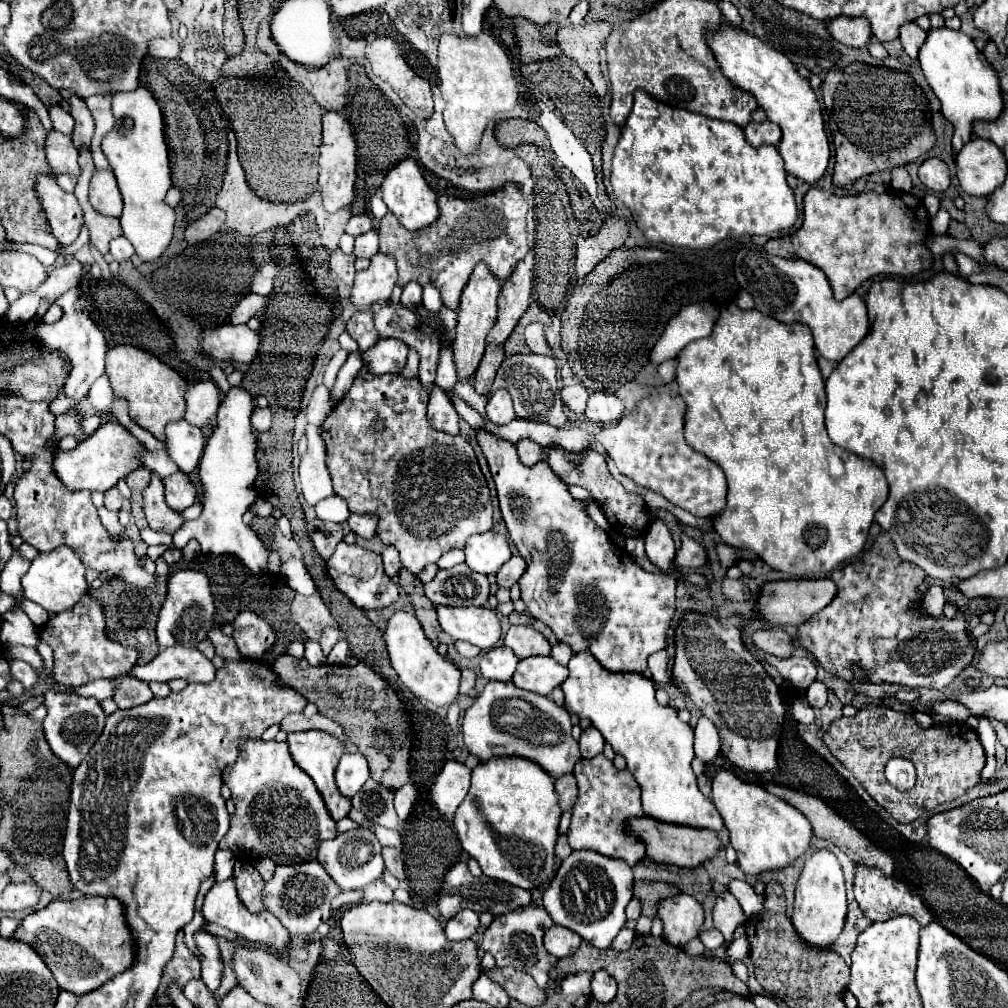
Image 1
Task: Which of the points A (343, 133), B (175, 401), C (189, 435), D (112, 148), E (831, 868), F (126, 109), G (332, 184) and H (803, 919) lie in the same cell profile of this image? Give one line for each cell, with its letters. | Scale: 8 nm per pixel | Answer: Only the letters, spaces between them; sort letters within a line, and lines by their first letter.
A G
B
C
D F
E H

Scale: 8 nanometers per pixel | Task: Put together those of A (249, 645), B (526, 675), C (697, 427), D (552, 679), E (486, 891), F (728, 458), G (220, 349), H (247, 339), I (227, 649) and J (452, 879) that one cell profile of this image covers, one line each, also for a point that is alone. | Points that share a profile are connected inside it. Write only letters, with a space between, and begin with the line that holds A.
A
B D
C F
E J
G H
I

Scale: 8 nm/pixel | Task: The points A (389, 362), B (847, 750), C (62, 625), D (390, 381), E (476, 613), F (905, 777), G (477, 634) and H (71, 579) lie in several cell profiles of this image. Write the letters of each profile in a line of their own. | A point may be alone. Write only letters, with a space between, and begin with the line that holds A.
A
B
C
D
E G
F
H

